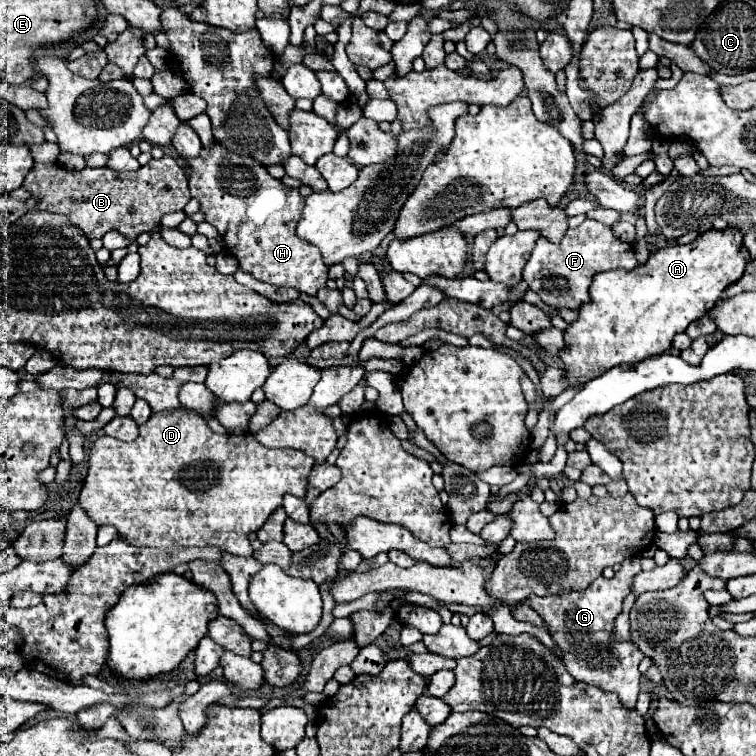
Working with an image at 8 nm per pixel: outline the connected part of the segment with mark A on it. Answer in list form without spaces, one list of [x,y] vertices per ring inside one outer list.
[[[728,227],[726,231],[716,231],[716,229],[712,229],[712,231],[702,233],[700,239],[696,239],[696,241],[692,241],[692,243],[688,243],[688,245],[668,245],[668,247],[662,247],[662,249],[658,249],[658,251],[652,251],[650,257],[648,257],[648,261],[646,261],[644,265],[634,267],[632,271],[626,271],[626,269],[612,269],[612,271],[606,271],[606,273],[598,273],[598,275],[594,277],[592,287],[590,287],[590,301],[588,301],[588,303],[582,303],[582,305],[578,307],[578,319],[576,319],[574,323],[570,323],[570,325],[566,327],[566,331],[564,331],[566,347],[560,349],[560,353],[558,353],[558,357],[560,357],[562,365],[564,365],[564,377],[562,377],[564,383],[566,383],[568,387],[582,387],[582,385],[588,383],[590,379],[596,379],[598,375],[602,375],[604,371],[608,371],[608,369],[612,369],[612,367],[616,367],[616,365],[622,365],[622,363],[640,363],[642,359],[648,359],[648,357],[666,353],[666,351],[672,347],[674,335],[686,331],[686,327],[688,327],[692,321],[696,321],[696,319],[702,317],[710,307],[716,305],[716,301],[720,299],[720,293],[722,293],[728,285],[732,285],[734,281],[738,281],[738,279],[742,277],[744,267],[746,267],[746,263],[750,261],[748,251],[742,247],[742,237],[744,237],[744,233],[742,233],[740,229],[730,229],[730,227]]]

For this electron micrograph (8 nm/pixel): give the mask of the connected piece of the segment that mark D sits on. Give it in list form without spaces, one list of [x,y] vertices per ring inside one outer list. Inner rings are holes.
[[[178,407],[178,409],[170,409],[170,411],[160,411],[154,413],[144,425],[140,425],[140,435],[132,441],[118,441],[114,437],[108,435],[100,435],[92,447],[90,447],[90,455],[88,455],[88,475],[84,479],[82,491],[78,495],[78,503],[80,507],[86,511],[86,515],[100,527],[100,525],[112,525],[116,527],[118,535],[122,539],[126,539],[128,543],[134,545],[144,545],[144,547],[154,547],[154,549],[162,549],[162,547],[204,547],[204,545],[216,545],[222,547],[222,551],[228,551],[232,555],[242,555],[242,557],[250,557],[254,553],[250,541],[248,540],[248,533],[250,531],[258,531],[264,521],[270,517],[270,513],[274,509],[278,509],[282,505],[282,495],[284,493],[294,493],[296,497],[304,497],[306,493],[306,479],[310,475],[310,469],[314,465],[314,459],[304,455],[302,451],[296,449],[266,449],[264,445],[260,445],[250,433],[246,435],[218,435],[214,433],[206,419],[198,413],[194,413],[192,409],[186,407]]]

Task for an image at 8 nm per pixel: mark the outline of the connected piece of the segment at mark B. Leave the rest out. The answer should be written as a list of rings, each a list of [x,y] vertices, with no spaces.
[[[168,155],[160,161],[152,159],[148,165],[132,173],[114,171],[110,167],[86,167],[72,173],[58,163],[34,163],[22,187],[38,199],[38,209],[66,215],[70,223],[80,227],[90,241],[102,239],[112,229],[128,241],[136,241],[140,233],[150,233],[156,229],[166,213],[184,211],[190,201],[186,171],[174,157]]]

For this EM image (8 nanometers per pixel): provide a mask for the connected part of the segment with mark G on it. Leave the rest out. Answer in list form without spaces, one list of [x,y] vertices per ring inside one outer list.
[[[626,559],[622,569],[612,577],[598,577],[584,591],[572,591],[564,595],[548,595],[548,597],[530,597],[532,609],[546,619],[550,627],[552,639],[562,647],[566,661],[566,669],[574,675],[574,679],[596,683],[606,691],[616,691],[622,705],[628,709],[636,707],[640,671],[638,671],[638,647],[632,643],[614,643],[610,647],[610,627],[614,627],[614,619],[622,611],[622,601],[630,593],[630,579],[640,571],[640,559]]]

